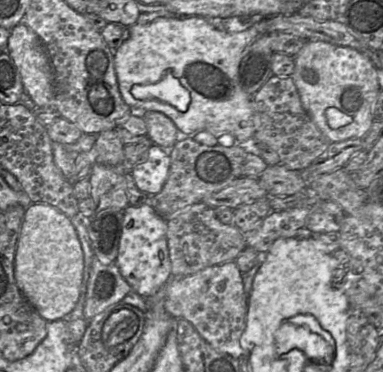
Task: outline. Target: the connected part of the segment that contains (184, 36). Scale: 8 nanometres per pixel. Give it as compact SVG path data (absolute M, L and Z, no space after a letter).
M198 16L188 17L170 17L170 18L158 18L151 23L147 24L135 24L129 28L129 36L122 43L122 45L116 50L114 54L114 67L117 76L118 86L120 94L131 108L140 108L145 111L158 111L169 117L181 135L194 136L201 132L210 132L214 137L222 135L230 135L234 139L234 144L239 146L240 142L247 141L253 138L255 133L254 124L254 111L252 106L252 97L247 94L240 83L239 66L242 57L244 56L244 50L246 47L258 36L266 33L267 19L262 19L254 23L245 31L241 32L227 32L218 30L213 26L208 19Z

